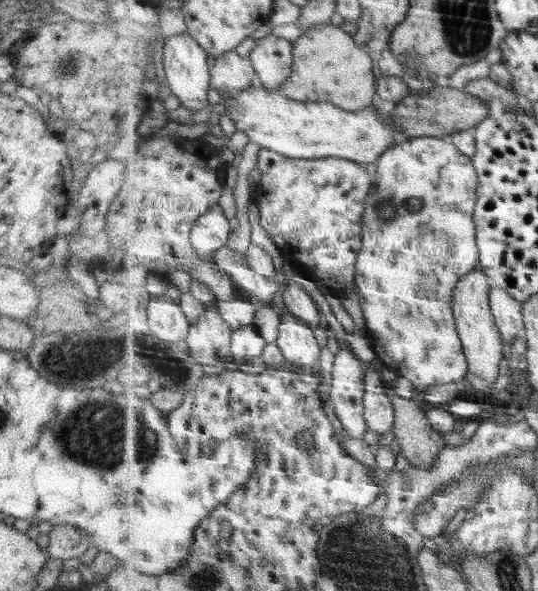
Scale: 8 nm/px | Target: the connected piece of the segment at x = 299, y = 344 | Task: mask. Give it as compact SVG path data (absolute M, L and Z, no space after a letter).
M283 313L279 339L276 341L286 358L297 365L312 367L321 359L321 345L313 333L314 327L295 316Z

